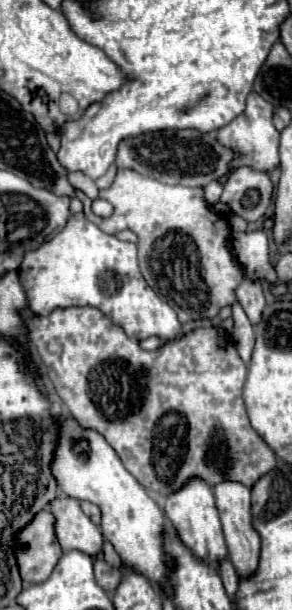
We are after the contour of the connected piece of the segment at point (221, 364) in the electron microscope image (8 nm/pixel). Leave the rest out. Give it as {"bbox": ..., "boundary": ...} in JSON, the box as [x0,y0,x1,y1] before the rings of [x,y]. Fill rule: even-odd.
{"bbox":[24,307,276,497],"boundary":[[[68,307],[68,309],[56,309],[52,311],[50,315],[46,317],[40,317],[40,315],[34,315],[34,317],[28,317],[24,319],[24,325],[26,325],[26,331],[28,331],[28,341],[30,341],[30,349],[34,349],[34,353],[40,357],[44,369],[46,369],[46,377],[50,379],[56,395],[60,397],[60,401],[64,403],[64,407],[68,409],[68,413],[80,423],[80,427],[84,429],[94,429],[98,431],[112,447],[114,451],[118,453],[118,457],[122,459],[124,467],[150,491],[154,493],[160,493],[162,497],[168,497],[176,491],[180,491],[192,477],[196,479],[202,479],[206,481],[210,487],[216,487],[220,485],[222,481],[236,481],[236,483],[242,483],[246,485],[248,489],[252,489],[256,485],[256,481],[270,473],[274,467],[276,467],[276,455],[272,453],[272,449],[264,443],[264,439],[252,429],[250,421],[248,421],[248,413],[246,413],[246,407],[244,407],[244,401],[242,401],[242,387],[246,383],[246,375],[248,375],[248,369],[246,365],[240,361],[236,349],[232,343],[220,343],[218,341],[218,333],[214,327],[196,327],[194,331],[190,331],[188,335],[184,335],[182,339],[176,339],[176,341],[168,341],[164,343],[160,349],[156,351],[144,351],[140,347],[140,343],[134,339],[134,337],[128,337],[124,333],[122,327],[114,325],[100,309],[96,307]],[[178,371],[190,371],[190,373],[198,373],[196,379],[188,381],[186,377],[180,377]]]}

